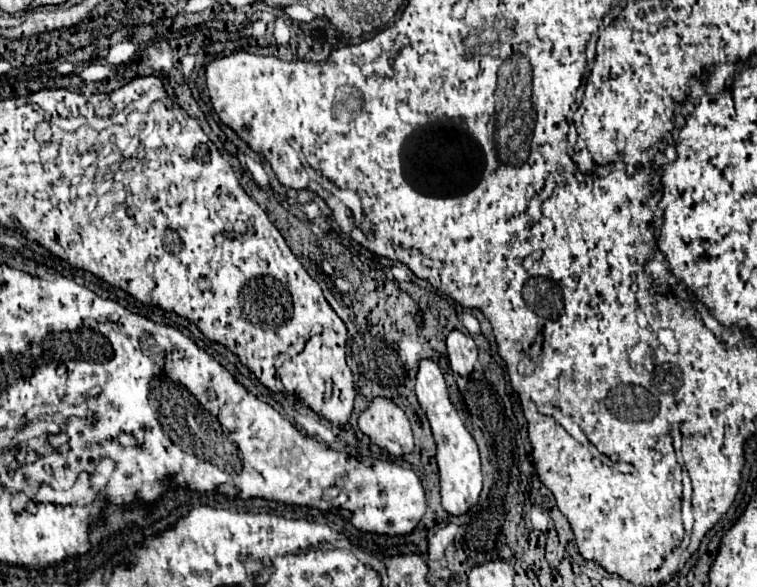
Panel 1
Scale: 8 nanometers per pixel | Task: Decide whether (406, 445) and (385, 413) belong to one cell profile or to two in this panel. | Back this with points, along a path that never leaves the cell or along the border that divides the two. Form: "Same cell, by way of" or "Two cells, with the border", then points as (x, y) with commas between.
Same cell, by way of (391, 426)

